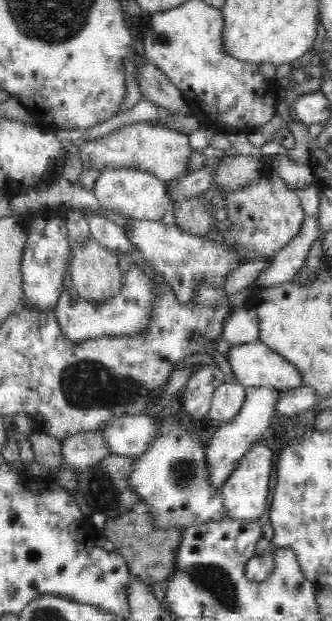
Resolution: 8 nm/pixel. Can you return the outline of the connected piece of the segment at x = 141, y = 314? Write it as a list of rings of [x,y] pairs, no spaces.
[[[67,262],[67,270],[64,272],[64,287],[53,312],[58,322],[58,328],[67,340],[81,342],[103,335],[140,335],[146,331],[148,318],[154,309],[153,301],[156,295],[154,290],[156,288],[144,270],[137,268],[130,262],[124,264],[121,279],[123,279],[121,292],[105,301],[92,302],[81,297],[71,300],[69,290],[71,290],[72,284]]]

